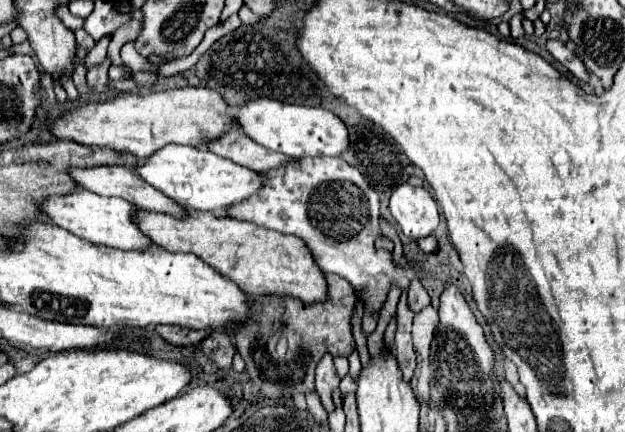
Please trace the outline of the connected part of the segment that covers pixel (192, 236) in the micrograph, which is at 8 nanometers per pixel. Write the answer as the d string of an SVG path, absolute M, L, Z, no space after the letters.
M136 210L134 224L152 240L152 244L164 250L196 254L222 276L234 280L248 296L282 294L300 298L302 302L320 302L326 296L324 274L320 268L316 268L316 262L308 256L308 248L304 248L296 236L286 236L252 222L240 222L228 216L192 210L186 218Z

